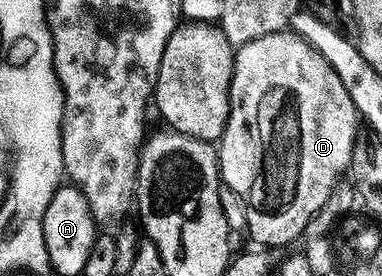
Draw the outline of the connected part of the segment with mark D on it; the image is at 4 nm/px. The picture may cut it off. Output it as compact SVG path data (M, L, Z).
M290 29L275 31L271 35L257 37L236 50L235 68L231 74L231 108L223 135L217 140L217 154L222 182L229 189L233 189L233 193L237 193L237 197L241 197L241 201L245 205L246 234L248 236L252 235L257 242L264 243L267 247L283 247L286 243L291 243L295 238L300 238L304 234L309 221L325 205L335 184L340 182L342 175L339 174L342 171L344 174L351 166L351 154L357 134L355 119L357 120L357 112L345 85L341 85L341 77L337 77L337 73L329 65L329 61L325 61L325 57L313 45L309 45L294 31Z

